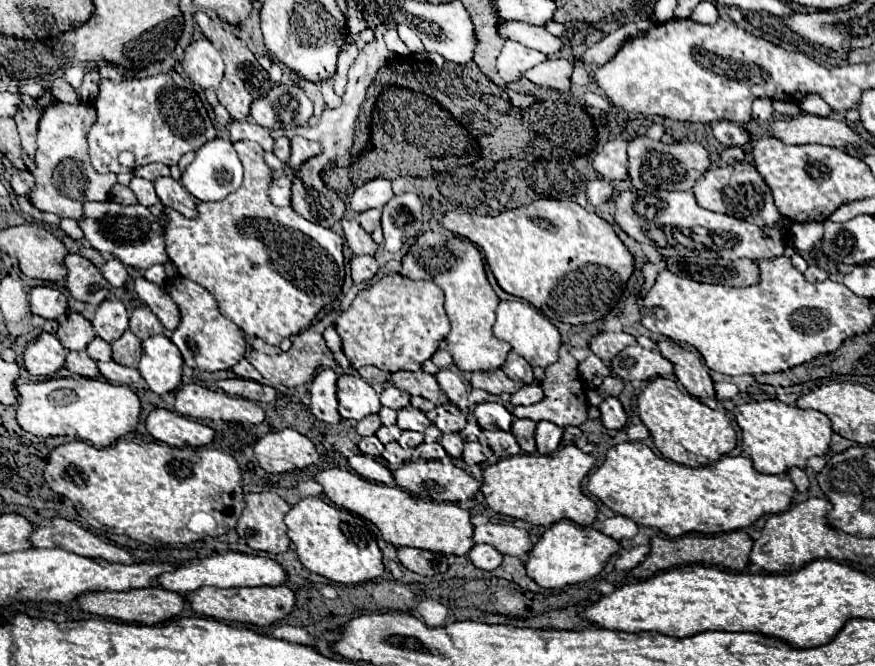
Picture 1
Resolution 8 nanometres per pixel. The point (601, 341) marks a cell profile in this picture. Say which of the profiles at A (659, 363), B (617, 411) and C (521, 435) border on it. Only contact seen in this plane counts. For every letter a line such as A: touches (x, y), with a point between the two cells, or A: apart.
A: touches (624, 349)
B: apart
C: apart

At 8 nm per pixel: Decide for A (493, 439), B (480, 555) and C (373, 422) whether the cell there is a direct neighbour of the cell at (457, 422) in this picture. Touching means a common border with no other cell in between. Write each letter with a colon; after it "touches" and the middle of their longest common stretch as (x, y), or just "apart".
A: apart
B: apart
C: apart

